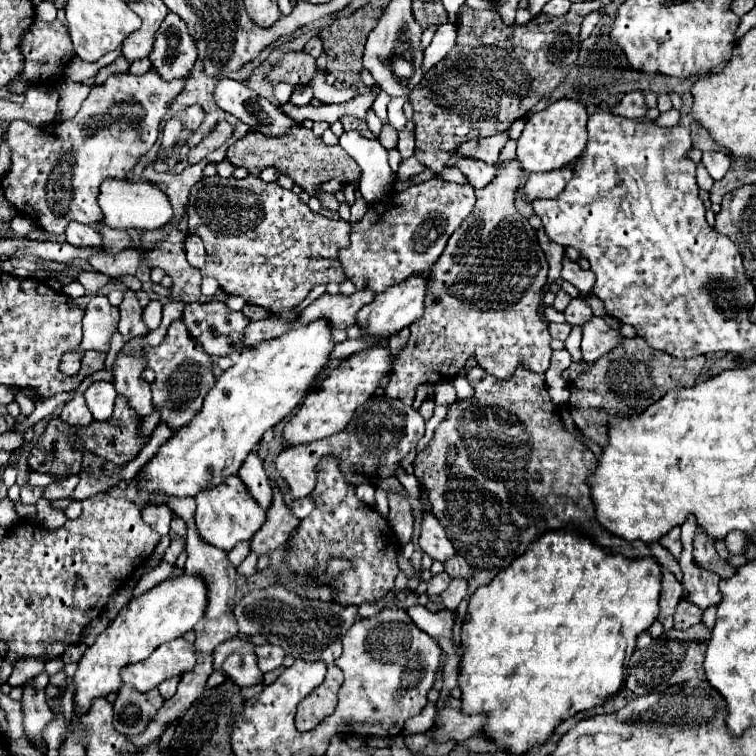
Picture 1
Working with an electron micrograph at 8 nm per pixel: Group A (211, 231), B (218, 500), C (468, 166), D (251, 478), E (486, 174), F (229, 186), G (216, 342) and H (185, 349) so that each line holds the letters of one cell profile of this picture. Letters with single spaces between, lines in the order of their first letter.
A F
B
C E
D
G
H

